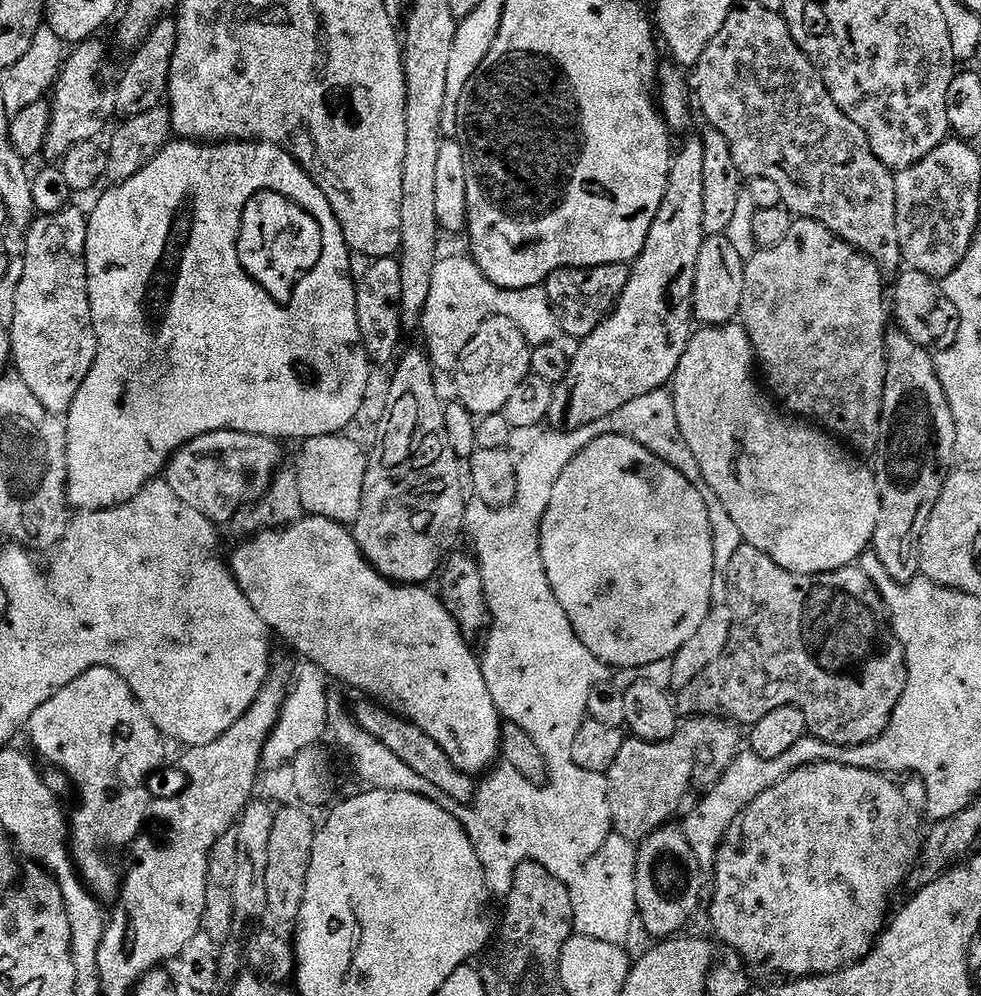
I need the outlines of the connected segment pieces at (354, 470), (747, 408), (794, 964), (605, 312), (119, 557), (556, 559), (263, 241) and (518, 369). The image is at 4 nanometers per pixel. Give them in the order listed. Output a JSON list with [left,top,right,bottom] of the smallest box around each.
[[296,434,370,526],[670,322,880,576],[708,760,918,978],[546,264,631,341],[59,478,273,748],[540,436,714,670],[242,190,326,298],[454,316,533,418]]

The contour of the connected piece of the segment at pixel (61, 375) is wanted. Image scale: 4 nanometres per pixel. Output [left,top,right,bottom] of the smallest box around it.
[11,256,98,414]

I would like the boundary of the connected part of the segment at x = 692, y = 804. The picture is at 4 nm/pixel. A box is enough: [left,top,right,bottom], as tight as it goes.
[606,716,724,842]

